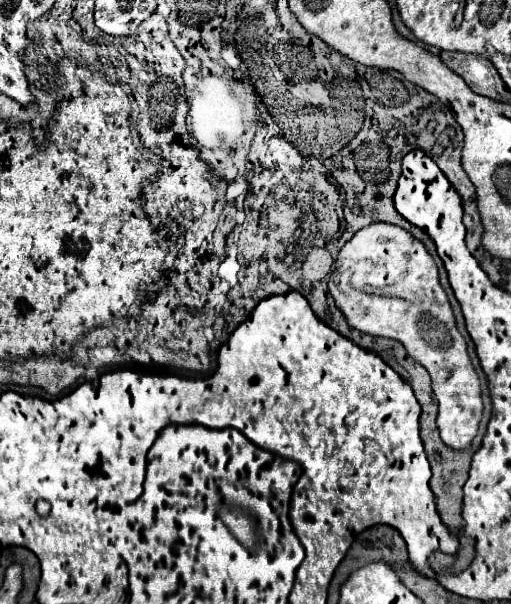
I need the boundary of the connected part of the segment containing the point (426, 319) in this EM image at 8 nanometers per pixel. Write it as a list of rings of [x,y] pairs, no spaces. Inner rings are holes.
[[[372,223],[356,231],[340,249],[334,271],[328,279],[328,289],[352,329],[372,337],[400,337],[408,355],[426,367],[438,401],[436,423],[440,437],[452,449],[466,449],[474,439],[482,417],[480,381],[470,363],[466,341],[456,329],[448,297],[440,287],[436,263],[424,243],[398,225]],[[368,297],[400,297],[400,301],[416,301],[416,305],[424,305],[424,313],[420,313],[420,321],[416,321],[416,325],[400,329],[400,325],[392,325],[392,321],[384,321],[384,317],[376,317],[376,313],[372,313],[372,305],[368,305]]]

